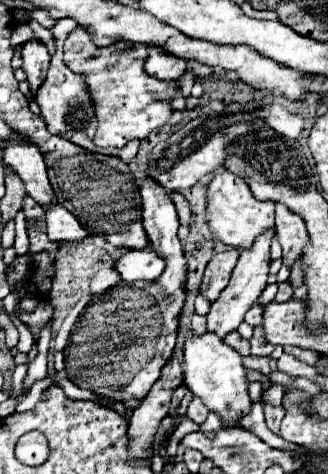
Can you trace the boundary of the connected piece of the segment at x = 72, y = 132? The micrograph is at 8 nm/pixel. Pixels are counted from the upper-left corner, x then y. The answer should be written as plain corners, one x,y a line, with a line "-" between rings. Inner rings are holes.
59,19
57,25
51,29
51,33
55,35
55,45
57,45
57,51
51,59
51,67
47,71
47,77
45,77
45,83
39,87
37,91
37,105
41,107
41,117
45,119
45,125
49,129
51,135
59,135
87,151
95,151
95,153
107,153
107,155
117,155
121,161
125,163
131,163
137,155
137,149
139,149
139,141
129,141
129,145
125,145
123,149
113,149
113,151
105,151
105,149
99,149
95,143
93,143
93,135
95,135
95,113
93,113
93,103
89,99
89,93
85,89
85,81
81,75
75,75
71,73
69,67
65,67
63,63
63,43
67,39
67,35
71,33
71,29
75,27
77,23
73,19

